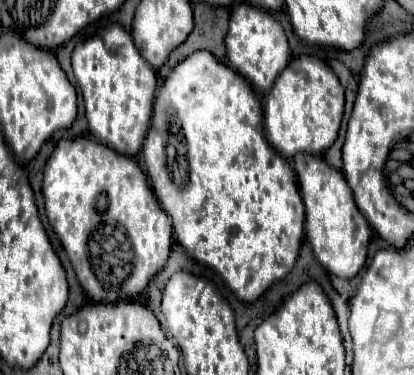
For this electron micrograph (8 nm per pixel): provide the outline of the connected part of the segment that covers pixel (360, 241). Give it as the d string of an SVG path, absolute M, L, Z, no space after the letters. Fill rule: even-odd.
M299 153L293 159L293 169L305 203L305 237L313 247L313 255L331 275L343 279L355 277L367 259L371 227L359 213L345 177L323 157L307 153Z

